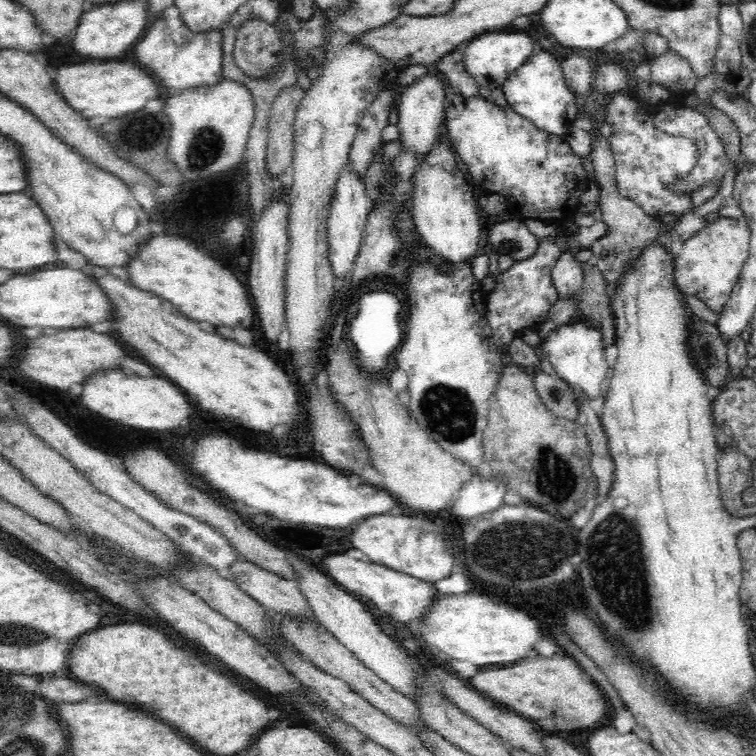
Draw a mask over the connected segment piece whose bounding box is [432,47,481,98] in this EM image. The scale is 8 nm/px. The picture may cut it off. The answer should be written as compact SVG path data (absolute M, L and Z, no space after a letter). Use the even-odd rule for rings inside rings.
M462 47L451 50L432 65L433 69L437 70L442 78L445 78L451 93L462 95L464 98L480 96L480 86L466 70Z

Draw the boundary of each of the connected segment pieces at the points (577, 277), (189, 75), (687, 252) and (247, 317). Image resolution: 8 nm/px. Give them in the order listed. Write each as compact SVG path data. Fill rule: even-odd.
M574 250L562 254L556 266L552 272L554 288L559 298L572 298L583 285L583 270L581 263L574 260Z
M182 19L156 20L145 30L138 44L134 46L134 60L144 66L158 83L162 84L164 94L178 94L180 91L194 87L217 86L222 80L222 49L223 31L190 31Z
M744 216L739 219L720 217L715 221L706 222L704 225L705 228L698 235L692 236L682 243L681 251L675 257L674 281L682 292L700 298L710 310L720 314L740 278L746 260L748 260L751 231Z
M162 232L154 233L145 245L141 246L141 253L137 254L126 267L129 282L140 290L158 295L162 300L167 300L175 306L184 316L208 326L211 329L216 325L236 326L252 328L256 320L255 310L252 310L253 300L248 296L246 288L236 280L230 268L222 266L218 258L200 252L192 242L180 238L180 236L166 236Z

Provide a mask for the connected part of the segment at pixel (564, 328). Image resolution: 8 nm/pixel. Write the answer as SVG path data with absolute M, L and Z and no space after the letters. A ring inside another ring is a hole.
M586 322L563 323L562 326L555 327L540 345L543 356L548 357L556 376L564 378L578 393L588 399L596 399L604 394L602 382L610 368L604 356L602 333L598 329Z

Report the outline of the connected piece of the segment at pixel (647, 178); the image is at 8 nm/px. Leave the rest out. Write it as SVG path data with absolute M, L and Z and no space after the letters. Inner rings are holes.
M624 88L611 94L606 104L605 122L613 124L613 133L607 137L614 155L615 180L618 192L634 201L646 214L656 217L664 214L686 214L693 209L692 192L673 193L673 182L688 176L700 156L700 151L692 139L664 134L654 125L654 117L649 116L647 108L639 107L644 102L632 88ZM612 97L612 98L611 98Z

